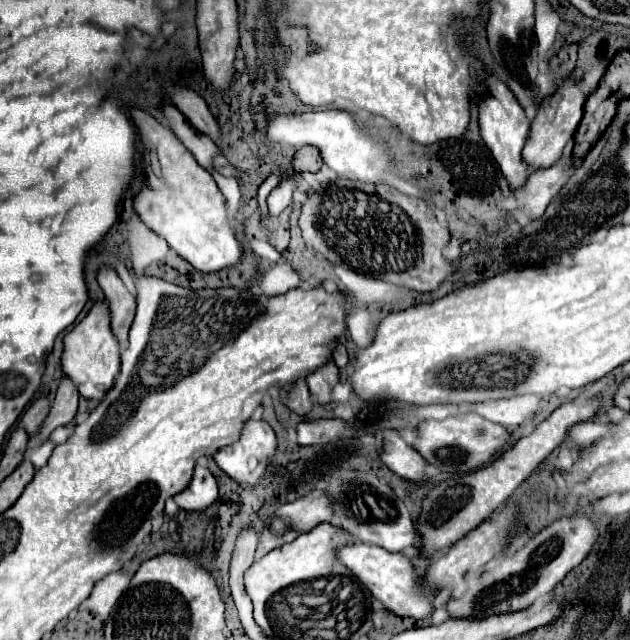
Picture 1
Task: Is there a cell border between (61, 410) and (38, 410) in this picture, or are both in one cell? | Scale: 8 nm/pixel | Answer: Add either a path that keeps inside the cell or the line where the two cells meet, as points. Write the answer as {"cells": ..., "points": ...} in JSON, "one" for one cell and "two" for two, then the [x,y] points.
{"cells":"two","points":[[29,435],[37,433],[37,431],[40,429],[40,426],[43,425],[44,420],[48,417],[51,408],[51,403]]}

